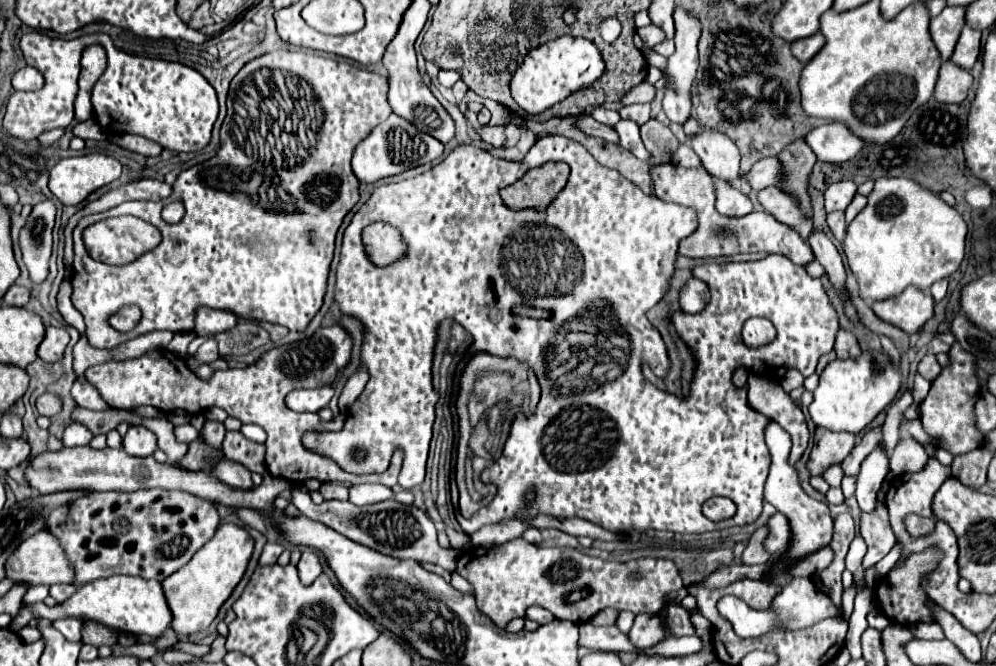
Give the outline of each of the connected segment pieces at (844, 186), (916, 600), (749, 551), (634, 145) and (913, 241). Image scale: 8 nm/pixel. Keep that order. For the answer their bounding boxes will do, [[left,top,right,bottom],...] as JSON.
[[825,181,857,211],[877,547,943,625],[741,527,771,565],[615,119,647,159],[843,177,967,301]]

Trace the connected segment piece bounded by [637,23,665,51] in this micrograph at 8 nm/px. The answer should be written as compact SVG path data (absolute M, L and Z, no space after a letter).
M647 25L647 27L641 27L641 29L637 29L637 35L641 37L641 41L643 41L643 45L649 49L649 51L653 51L653 47L657 45L657 43L661 43L661 41L665 41L665 33L657 27L657 25Z

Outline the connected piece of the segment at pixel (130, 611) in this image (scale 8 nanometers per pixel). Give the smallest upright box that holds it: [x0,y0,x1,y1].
[11,575,171,637]

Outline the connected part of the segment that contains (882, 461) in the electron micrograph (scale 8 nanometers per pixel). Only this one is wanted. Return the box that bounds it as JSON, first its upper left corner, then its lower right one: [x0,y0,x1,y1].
[855,443,889,511]

